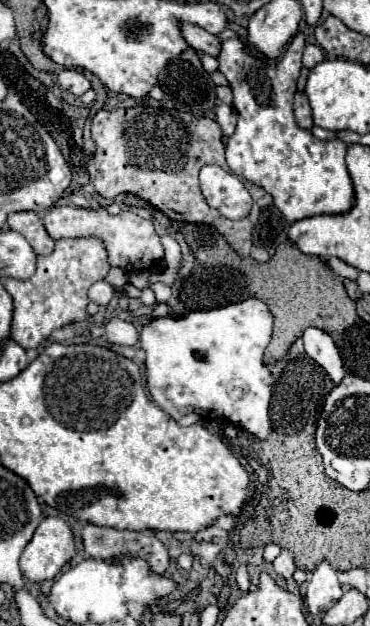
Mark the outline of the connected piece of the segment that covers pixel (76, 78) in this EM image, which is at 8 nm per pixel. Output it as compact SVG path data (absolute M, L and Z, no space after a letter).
M65 69L65 71L61 71L61 73L57 75L57 79L59 79L59 85L61 85L63 89L71 91L73 95L83 95L83 93L91 87L89 79L87 79L83 73L75 71L75 69Z

